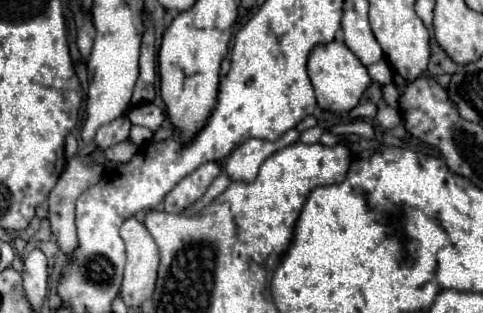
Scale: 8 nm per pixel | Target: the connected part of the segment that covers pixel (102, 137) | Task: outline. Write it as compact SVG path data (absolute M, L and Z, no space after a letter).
M122 115L122 117L114 119L112 123L100 127L98 133L96 133L96 139L94 139L96 147L100 147L104 151L104 149L108 149L108 147L112 147L116 143L126 141L128 133L130 133L130 127L132 127L132 123L130 123L130 119L126 115Z

